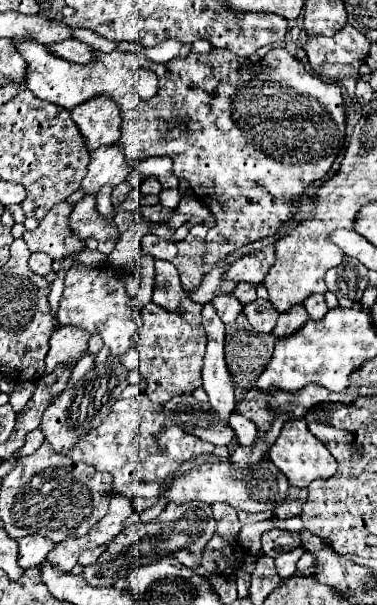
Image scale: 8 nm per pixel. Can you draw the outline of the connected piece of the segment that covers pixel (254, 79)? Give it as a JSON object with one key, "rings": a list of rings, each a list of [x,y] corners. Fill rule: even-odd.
{"rings":[[[35,40],[19,42],[17,50],[27,62],[25,88],[37,98],[65,110],[73,110],[97,96],[107,96],[119,106],[123,118],[119,148],[125,152],[125,158],[133,168],[151,156],[169,156],[173,160],[173,174],[187,180],[193,194],[215,216],[215,226],[209,228],[205,238],[203,262],[207,264],[223,260],[247,242],[275,234],[283,222],[293,218],[291,208],[281,206],[291,206],[291,202],[301,196],[311,182],[323,178],[343,148],[345,110],[341,88],[307,72],[305,66],[285,48],[273,48],[259,64],[251,64],[223,48],[213,48],[203,56],[191,52],[187,58],[173,58],[165,64],[151,62],[149,68],[159,76],[159,92],[151,100],[141,100],[135,88],[131,88],[129,52],[95,52],[93,62],[75,64],[55,58]]]}

